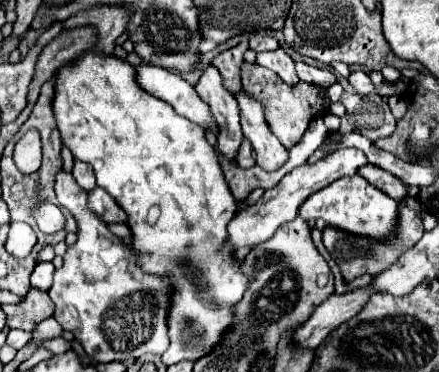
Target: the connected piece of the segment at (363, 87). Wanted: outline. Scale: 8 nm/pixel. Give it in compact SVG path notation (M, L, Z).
M354 71L354 73L350 73L348 81L356 89L358 95L368 95L368 93L374 91L374 83L370 81L370 77L368 77L366 71Z

